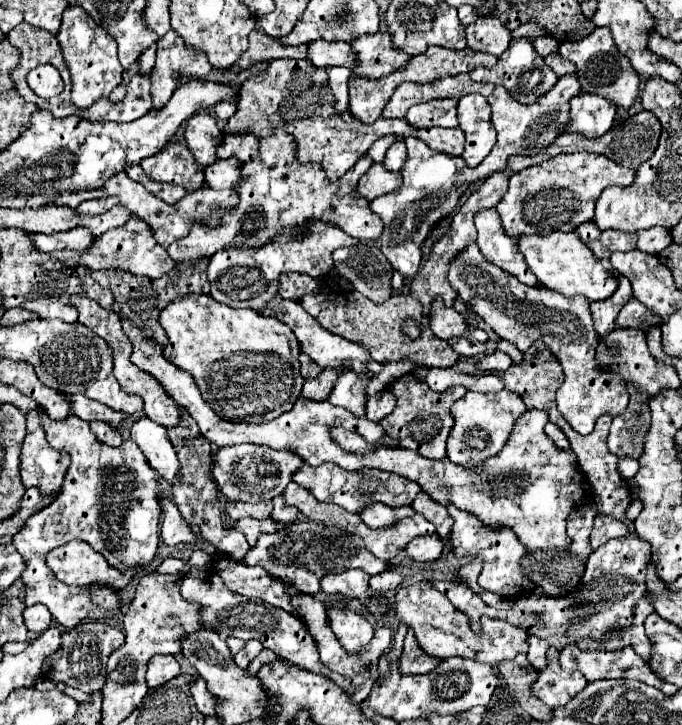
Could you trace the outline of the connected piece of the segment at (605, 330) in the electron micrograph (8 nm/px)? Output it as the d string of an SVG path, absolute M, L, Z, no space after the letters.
M618 274L618 280L620 280L620 286L608 300L604 300L604 302L590 302L594 328L596 328L598 336L606 336L606 334L610 334L614 330L614 320L616 320L618 312L632 298L632 288L630 288L628 278Z

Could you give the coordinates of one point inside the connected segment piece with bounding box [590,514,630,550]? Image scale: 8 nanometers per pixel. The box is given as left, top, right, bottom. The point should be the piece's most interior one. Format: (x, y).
(605, 528)

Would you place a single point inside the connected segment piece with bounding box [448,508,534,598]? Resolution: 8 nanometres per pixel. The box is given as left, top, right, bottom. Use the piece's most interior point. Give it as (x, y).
(501, 552)

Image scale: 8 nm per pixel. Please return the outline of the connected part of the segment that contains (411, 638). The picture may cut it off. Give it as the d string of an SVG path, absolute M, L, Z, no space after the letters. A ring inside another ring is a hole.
M408 628L406 640L404 640L404 650L400 656L400 672L404 674L428 674L434 668L438 668L440 658L424 654L420 644L416 642L416 636L412 628Z

